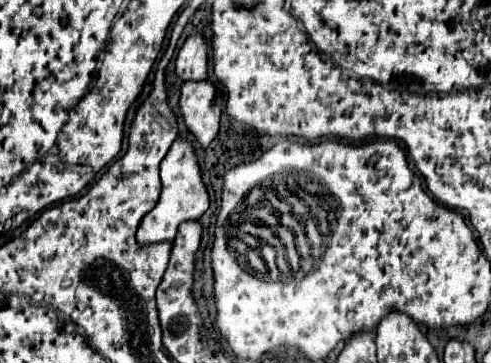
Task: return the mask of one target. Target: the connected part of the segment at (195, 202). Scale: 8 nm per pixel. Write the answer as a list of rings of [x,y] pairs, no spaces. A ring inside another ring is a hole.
[[[177,137],[175,143],[171,145],[169,153],[161,161],[161,183],[163,183],[161,197],[159,197],[157,205],[141,221],[141,227],[137,231],[137,239],[141,245],[173,241],[181,221],[199,219],[209,209],[209,193],[207,193],[207,187],[201,177],[199,161],[197,161],[193,145],[187,139]]]

